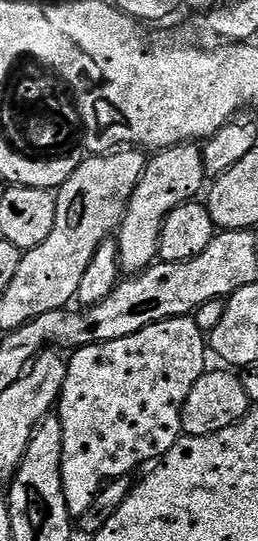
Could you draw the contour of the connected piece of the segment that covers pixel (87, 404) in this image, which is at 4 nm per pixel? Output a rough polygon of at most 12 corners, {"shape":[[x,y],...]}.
{"shape":[[196,317],[131,339],[101,378],[70,377],[55,412],[80,516],[156,463],[207,369]]}

